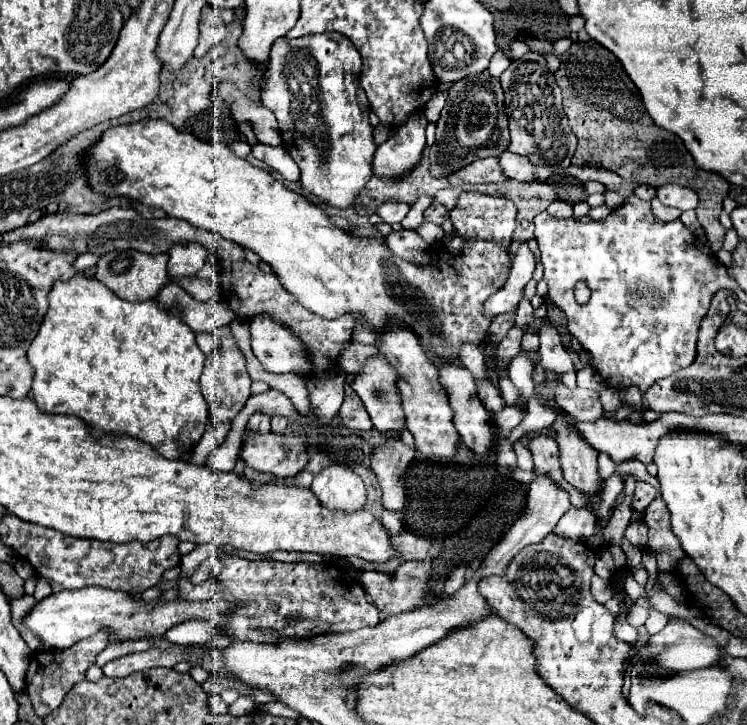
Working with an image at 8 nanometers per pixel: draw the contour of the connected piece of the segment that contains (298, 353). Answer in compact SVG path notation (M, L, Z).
M269 314L251 318L251 346L253 354L269 372L295 372L305 376L313 370L309 352L303 348L303 342Z

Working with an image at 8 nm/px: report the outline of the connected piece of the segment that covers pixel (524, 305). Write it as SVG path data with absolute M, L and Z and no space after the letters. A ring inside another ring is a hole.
M522 294L522 300L520 301L516 312L515 326L520 329L525 328L533 321L533 307L530 301L524 298L524 294Z

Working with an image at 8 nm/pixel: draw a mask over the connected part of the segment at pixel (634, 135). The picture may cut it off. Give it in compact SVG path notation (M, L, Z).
M595 40L575 42L561 56L561 66L555 74L555 80L563 92L563 110L579 140L573 164L583 166L585 162L593 160L605 170L617 172L625 180L651 186L673 182L695 190L701 204L697 218L707 232L707 244L713 252L719 252L725 238L725 228L719 222L719 214L729 192L729 182L719 174L697 168L685 146L683 156L677 156L681 154L679 136L655 126L641 102L639 90L625 74L621 62Z

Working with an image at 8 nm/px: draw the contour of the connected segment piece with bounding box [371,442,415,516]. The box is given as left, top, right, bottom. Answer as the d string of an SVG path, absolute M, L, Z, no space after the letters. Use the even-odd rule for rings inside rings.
M403 442L395 444L391 452L387 452L387 446L379 446L371 456L371 468L379 478L381 490L383 490L383 508L403 514L405 508L405 470L413 462L415 450L405 446Z

